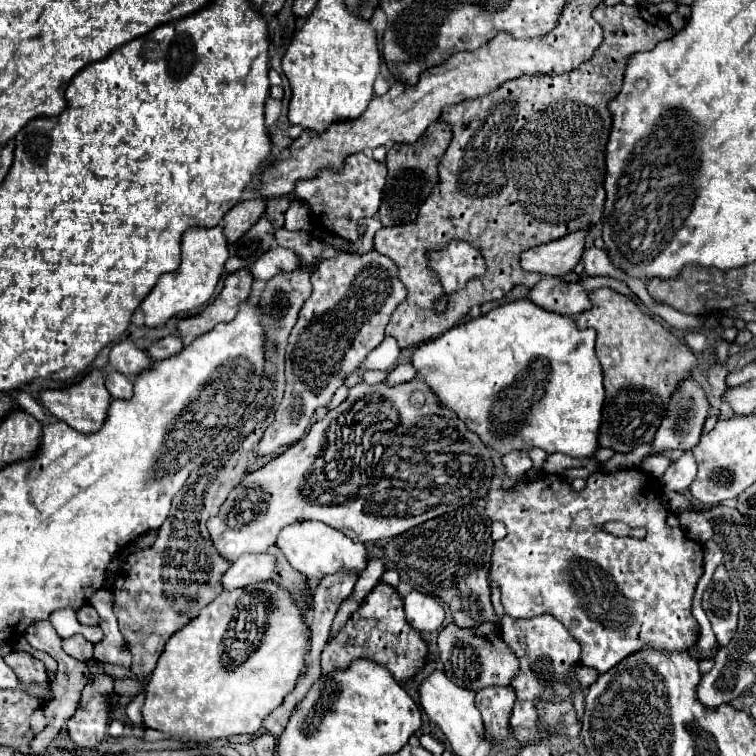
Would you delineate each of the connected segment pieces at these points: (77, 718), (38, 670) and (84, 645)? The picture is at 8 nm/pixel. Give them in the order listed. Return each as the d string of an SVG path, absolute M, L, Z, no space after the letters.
M104 696L92 698L88 704L78 706L76 714L66 722L70 738L82 748L96 748L108 732L110 704Z
M12 652L4 656L4 662L16 672L16 676L22 682L40 682L46 684L48 676L46 676L46 666L42 660L34 658L32 654L26 652Z
M76 634L76 636L70 636L70 638L62 640L62 648L64 648L66 654L70 654L70 656L82 660L82 662L86 662L86 660L92 658L92 648L94 648L94 644L90 644L84 636Z

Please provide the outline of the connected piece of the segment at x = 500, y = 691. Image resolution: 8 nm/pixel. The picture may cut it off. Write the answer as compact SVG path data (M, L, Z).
M494 686L482 688L476 692L476 706L480 708L486 738L506 740L510 734L510 716L514 706L514 688L512 686Z

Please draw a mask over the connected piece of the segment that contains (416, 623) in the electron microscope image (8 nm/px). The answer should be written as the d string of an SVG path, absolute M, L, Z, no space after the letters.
M412 590L404 600L406 620L418 632L434 632L444 622L444 608L442 604L418 590Z

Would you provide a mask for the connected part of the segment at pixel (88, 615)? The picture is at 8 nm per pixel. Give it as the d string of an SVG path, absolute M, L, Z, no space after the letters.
M84 604L82 610L78 610L78 618L80 618L82 624L96 624L98 622L98 612L90 604Z

